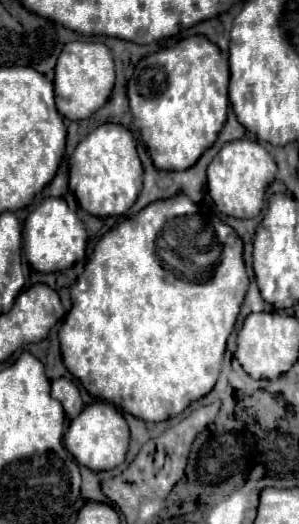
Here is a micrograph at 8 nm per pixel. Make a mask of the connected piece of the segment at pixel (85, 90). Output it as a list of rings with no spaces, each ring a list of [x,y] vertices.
[[[69,42],[59,56],[59,70],[55,68],[55,104],[57,104],[59,114],[67,120],[89,118],[93,112],[97,112],[109,100],[113,84],[115,84],[115,64],[113,64],[111,50],[105,44],[101,44],[101,42]]]

